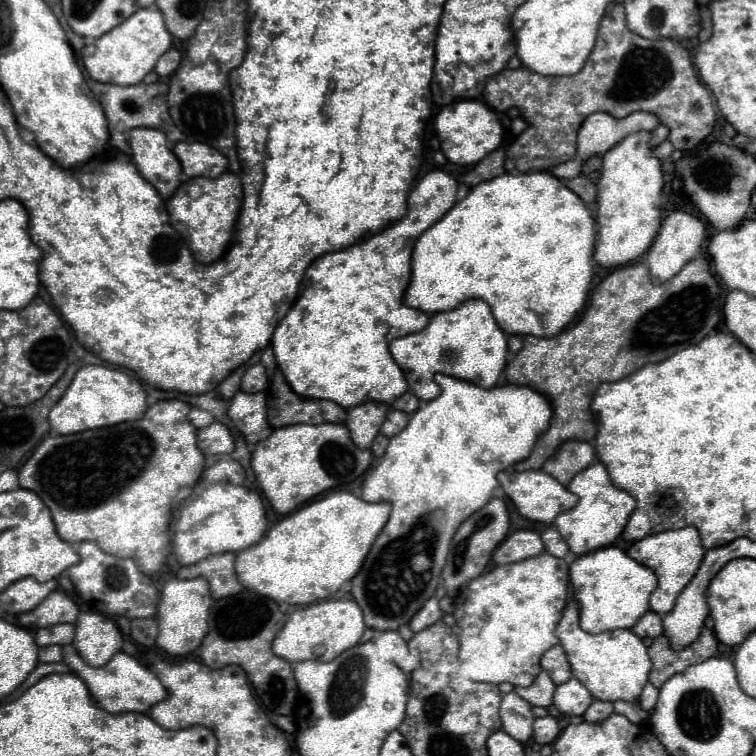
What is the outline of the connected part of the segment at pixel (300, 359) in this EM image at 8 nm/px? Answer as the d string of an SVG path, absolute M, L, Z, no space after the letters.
M444 170L428 172L410 192L408 214L402 220L370 236L366 242L352 244L340 252L320 256L320 262L314 262L310 270L306 270L306 286L300 298L276 326L272 336L275 360L280 370L284 370L284 376L288 378L288 384L292 386L292 390L296 390L296 394L304 398L332 400L344 408L352 408L368 400L390 402L408 390L408 382L400 366L390 356L388 344L394 338L422 330L430 320L426 312L406 306L402 298L410 284L410 258L416 244L416 232L420 238L420 234L428 230L428 226L436 224L456 204L456 190L458 182L452 174Z

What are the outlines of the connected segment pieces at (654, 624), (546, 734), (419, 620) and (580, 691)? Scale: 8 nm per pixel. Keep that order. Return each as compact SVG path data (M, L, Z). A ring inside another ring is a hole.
M646 612L640 620L638 620L638 624L632 628L632 632L634 634L638 634L640 638L656 638L656 636L660 636L662 632L664 632L664 628L662 628L662 618L660 618L660 614L656 614L656 612Z
M552 716L534 720L534 740L538 744L552 744L558 738L558 734L560 734L558 722Z
M432 596L432 598L414 614L414 618L410 620L408 626L410 626L412 632L420 632L420 630L436 624L440 618L442 618L442 610L440 610L440 606L438 606L438 598Z
M576 678L556 686L554 694L554 706L568 716L582 716L586 708L592 704L592 694L586 690L584 684L580 684Z

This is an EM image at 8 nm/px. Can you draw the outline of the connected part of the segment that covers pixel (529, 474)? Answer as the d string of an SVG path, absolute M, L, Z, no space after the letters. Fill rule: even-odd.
M506 470L506 472L498 474L498 480L500 480L502 488L504 488L504 494L514 502L514 506L518 508L518 512L524 518L528 518L528 520L552 524L554 518L560 512L570 510L578 502L576 494L568 492L566 486L562 486L560 482L556 482L556 478L552 478L544 470L526 470L526 472L508 472Z

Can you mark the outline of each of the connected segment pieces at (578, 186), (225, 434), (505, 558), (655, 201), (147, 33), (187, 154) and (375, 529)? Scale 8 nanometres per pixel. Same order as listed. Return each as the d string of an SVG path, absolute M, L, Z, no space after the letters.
M576 176L576 178L572 178L572 180L568 182L568 186L570 186L586 204L590 204L590 202L596 200L596 186L594 186L586 176Z
M214 422L198 430L198 448L206 454L230 454L234 452L234 438L222 422Z
M516 530L510 534L496 550L494 550L494 562L496 564L512 564L520 562L532 556L542 554L544 544L538 532L534 530Z
M640 130L628 134L602 158L602 172L598 180L598 244L594 258L604 268L624 266L642 256L662 222L660 198L664 190L662 162L650 146L652 132Z
M138 8L130 18L118 24L114 30L106 32L82 52L82 62L86 72L96 82L110 82L118 86L132 86L144 80L144 76L154 70L158 58L172 46L173 38L164 26L162 12L152 8Z
M176 142L174 154L178 156L186 176L218 178L228 168L228 158L204 142Z
M334 490L284 516L278 524L274 524L266 532L266 536L256 546L242 550L236 556L236 574L240 578L240 584L256 594L276 600L278 604L286 602L294 606L304 606L330 598L334 592L340 590L344 582L352 580L360 572L374 540L378 538L380 530L386 526L388 516L390 516L388 502L372 504L372 502L364 502L362 498L354 496L348 490Z

